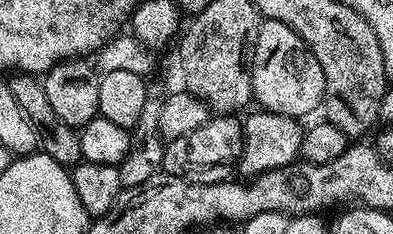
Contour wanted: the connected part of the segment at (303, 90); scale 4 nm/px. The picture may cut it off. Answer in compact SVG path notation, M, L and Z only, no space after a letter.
M262 20L259 35L251 45L251 72L253 96L262 110L304 119L308 113L322 108L325 99L323 67L319 67L319 59L311 55L307 43L303 43L287 23Z

